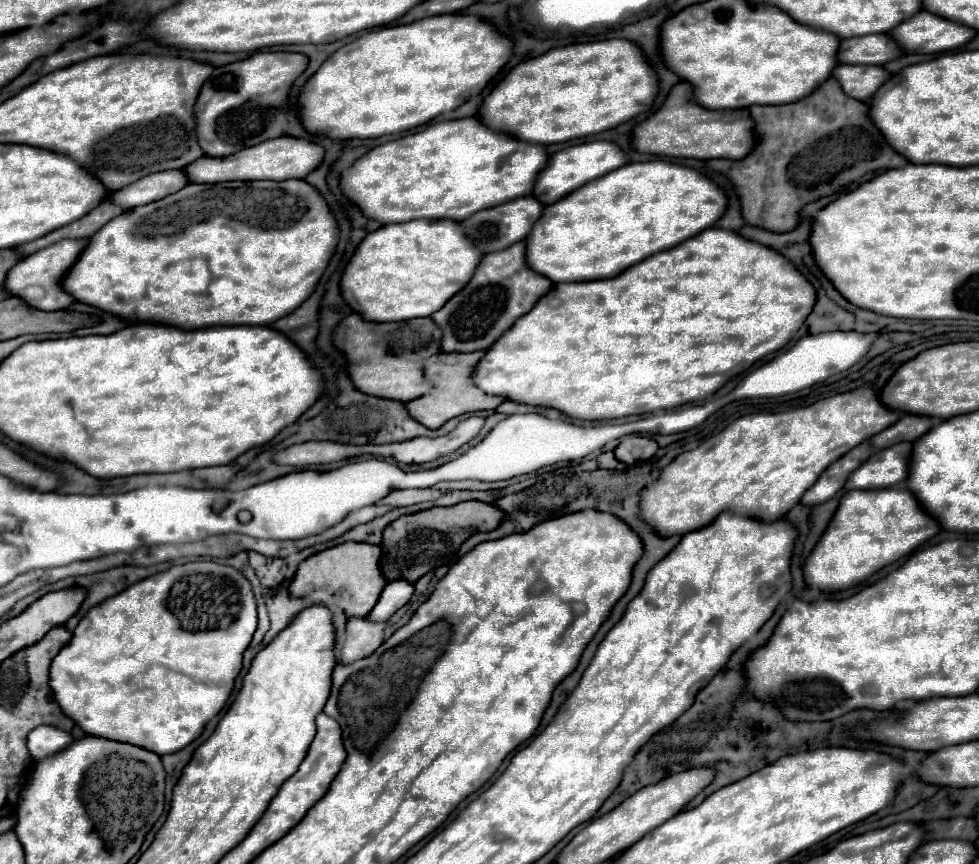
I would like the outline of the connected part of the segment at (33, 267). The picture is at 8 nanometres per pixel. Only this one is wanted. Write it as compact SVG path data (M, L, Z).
M60 240L58 244L52 244L50 248L44 248L44 250L38 250L34 254L26 256L26 260L22 258L22 262L14 264L14 268L10 268L10 272L6 274L6 290L12 296L22 298L30 308L38 308L38 310L64 310L64 308L68 308L70 304L74 304L74 298L68 296L66 292L62 292L60 278L78 260L86 242L88 240Z

